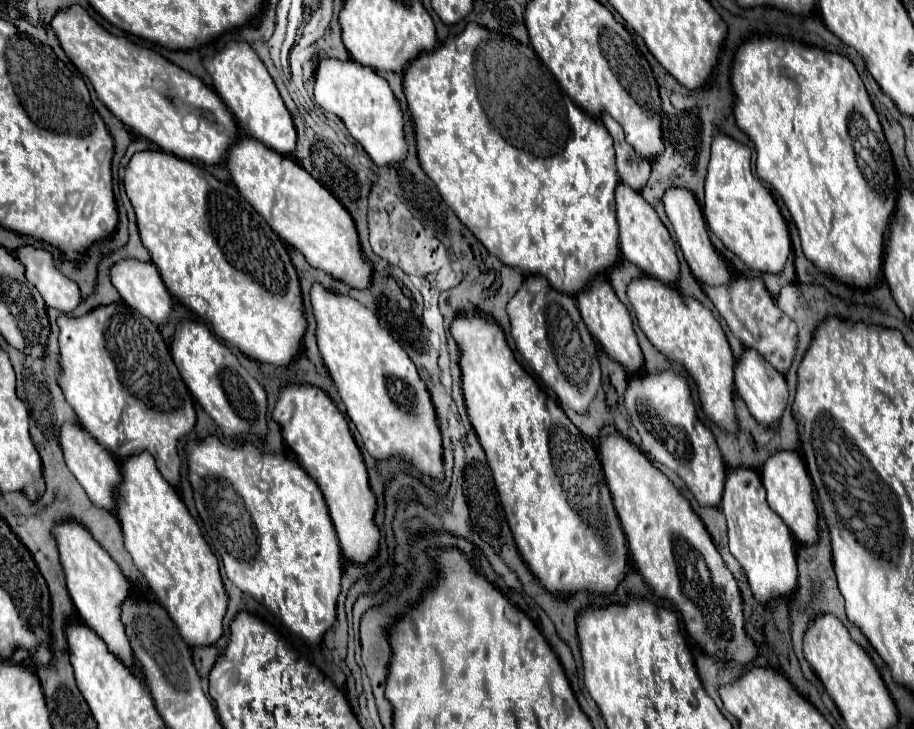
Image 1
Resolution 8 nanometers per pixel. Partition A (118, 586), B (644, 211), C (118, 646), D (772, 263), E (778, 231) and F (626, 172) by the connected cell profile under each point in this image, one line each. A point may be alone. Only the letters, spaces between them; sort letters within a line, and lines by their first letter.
A C
B
D E
F

